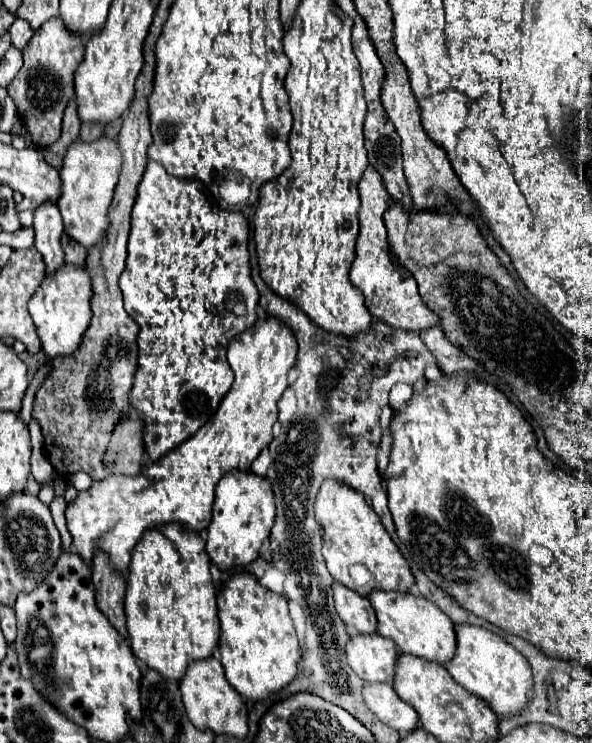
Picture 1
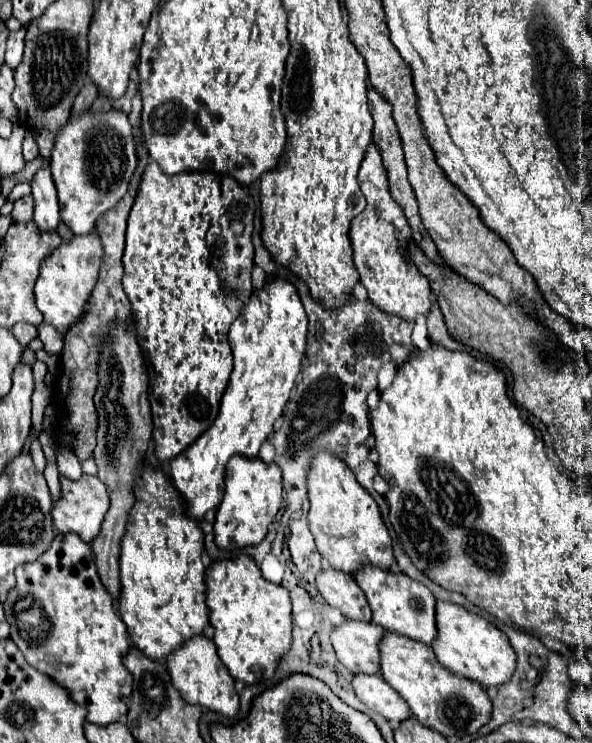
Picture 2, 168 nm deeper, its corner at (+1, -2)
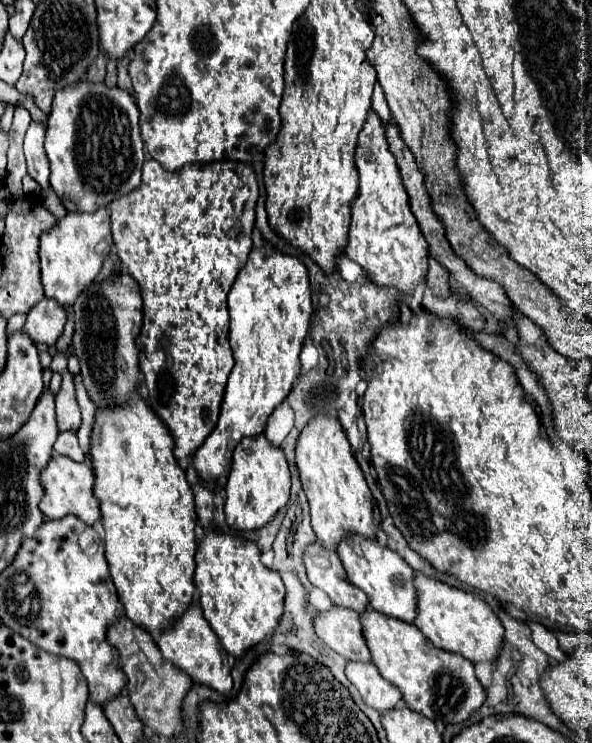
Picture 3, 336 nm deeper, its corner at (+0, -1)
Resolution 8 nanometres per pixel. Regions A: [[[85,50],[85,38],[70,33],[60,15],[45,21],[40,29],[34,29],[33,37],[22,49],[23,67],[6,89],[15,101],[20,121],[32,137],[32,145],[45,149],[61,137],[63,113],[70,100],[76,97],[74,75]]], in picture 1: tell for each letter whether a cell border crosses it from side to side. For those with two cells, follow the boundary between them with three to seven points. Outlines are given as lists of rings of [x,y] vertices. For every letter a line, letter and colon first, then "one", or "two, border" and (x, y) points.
A: one

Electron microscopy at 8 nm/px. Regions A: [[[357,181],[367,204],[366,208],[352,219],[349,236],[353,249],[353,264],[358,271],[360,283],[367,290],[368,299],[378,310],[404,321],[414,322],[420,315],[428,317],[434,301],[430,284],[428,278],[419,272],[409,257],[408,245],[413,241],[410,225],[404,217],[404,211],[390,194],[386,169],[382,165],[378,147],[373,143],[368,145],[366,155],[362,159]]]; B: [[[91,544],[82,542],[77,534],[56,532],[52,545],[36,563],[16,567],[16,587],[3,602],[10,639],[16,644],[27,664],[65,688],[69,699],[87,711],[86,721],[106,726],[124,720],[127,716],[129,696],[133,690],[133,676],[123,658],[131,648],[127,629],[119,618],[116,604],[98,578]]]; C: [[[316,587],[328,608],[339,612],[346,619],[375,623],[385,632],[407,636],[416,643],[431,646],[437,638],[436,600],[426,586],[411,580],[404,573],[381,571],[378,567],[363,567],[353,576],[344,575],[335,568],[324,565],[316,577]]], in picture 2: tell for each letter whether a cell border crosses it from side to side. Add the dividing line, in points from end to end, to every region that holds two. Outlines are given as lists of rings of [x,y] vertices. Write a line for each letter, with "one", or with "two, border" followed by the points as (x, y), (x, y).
A: one
B: one
C: two, border (354, 577), (355, 583), (367, 601), (372, 621)

